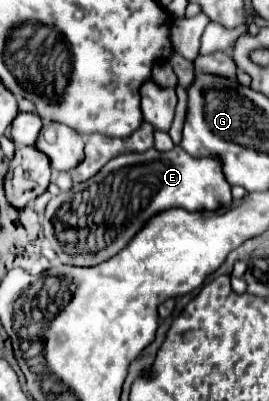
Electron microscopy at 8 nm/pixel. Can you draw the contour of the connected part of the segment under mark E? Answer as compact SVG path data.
M174 147L172 151L160 153L156 149L148 149L144 153L126 153L112 161L108 161L92 179L84 183L74 183L74 187L68 193L60 193L58 197L52 197L48 203L46 215L44 215L44 235L52 243L52 249L56 251L58 259L64 265L76 265L76 267L94 267L110 257L114 257L118 251L122 251L128 241L132 239L132 233L140 231L142 225L154 215L170 207L182 207L186 211L216 211L222 207L228 207L232 203L230 183L224 177L222 163L216 157L190 157L180 147Z

